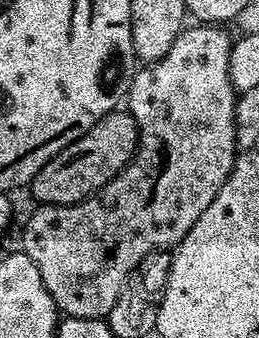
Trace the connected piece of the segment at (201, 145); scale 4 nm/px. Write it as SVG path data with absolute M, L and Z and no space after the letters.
M199 23L194 27L198 28L193 28L193 26L183 28L182 33L176 38L172 50L168 50L168 54L164 54L164 58L160 58L155 64L139 67L128 85L128 101L130 100L128 111L138 126L137 151L130 157L129 164L114 179L108 181L85 200L78 200L75 204L38 204L35 212L27 218L26 225L22 228L21 251L26 252L28 258L32 258L32 262L36 262L36 270L40 270L40 278L44 278L44 286L48 290L48 294L52 294L58 311L63 317L106 320L112 306L116 306L116 298L120 298L120 290L126 287L132 274L137 273L140 261L148 254L170 250L177 246L184 238L184 234L188 234L188 230L192 230L192 226L196 226L196 218L200 218L200 214L204 214L204 210L208 210L208 202L212 202L212 198L216 198L220 186L224 186L228 174L234 169L236 155L234 143L238 140L240 129L234 122L236 93L228 78L232 36L229 36L225 32L227 29L222 26Z

